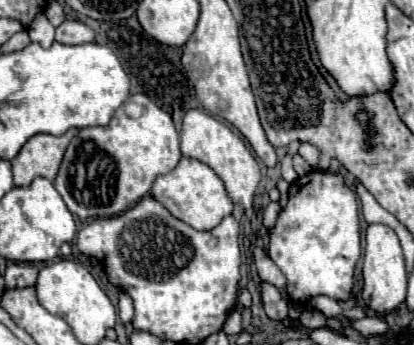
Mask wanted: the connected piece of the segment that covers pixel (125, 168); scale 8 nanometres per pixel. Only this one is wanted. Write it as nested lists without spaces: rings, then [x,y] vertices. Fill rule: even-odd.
[[[132,94],[126,104],[122,104],[116,112],[116,118],[110,120],[108,126],[90,126],[82,128],[78,136],[72,138],[62,166],[58,170],[58,176],[54,178],[54,186],[60,192],[62,200],[66,202],[68,210],[76,214],[78,218],[94,218],[94,216],[116,216],[134,206],[140,198],[150,194],[150,188],[154,180],[160,174],[166,174],[174,170],[178,160],[182,158],[180,154],[180,138],[174,128],[174,122],[170,114],[166,114],[162,108],[158,108],[146,94]],[[130,108],[136,108],[136,114],[130,114]]]

